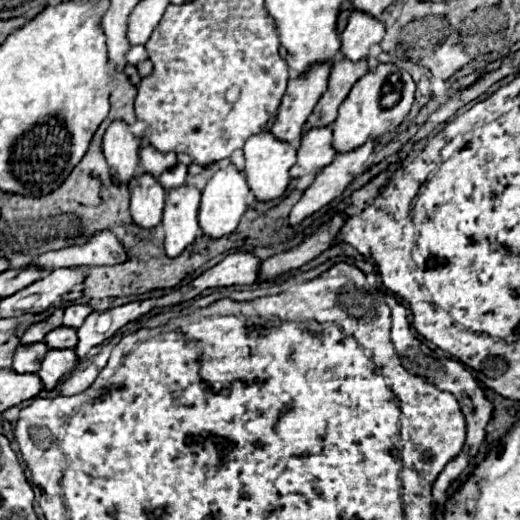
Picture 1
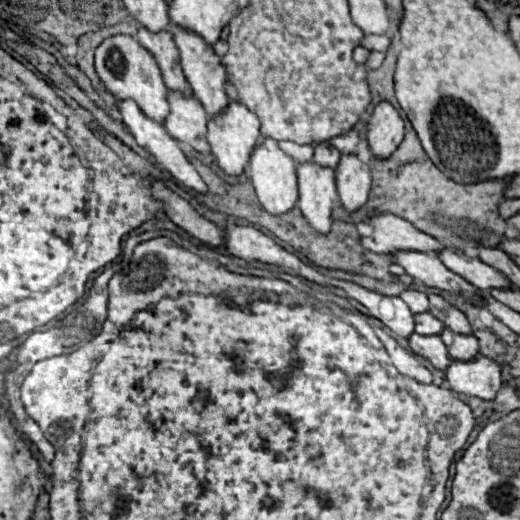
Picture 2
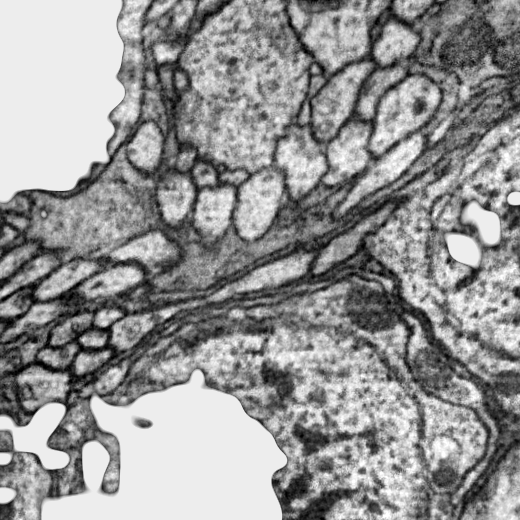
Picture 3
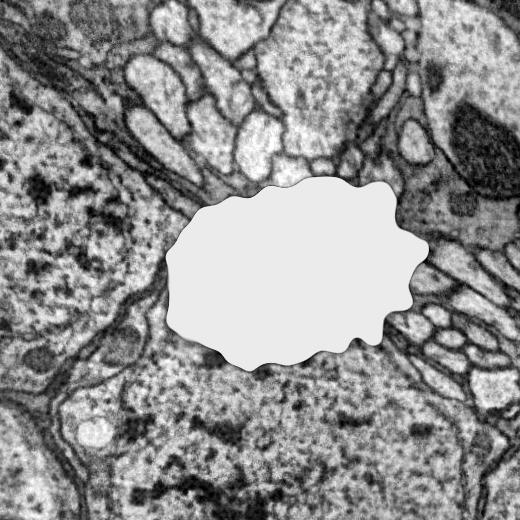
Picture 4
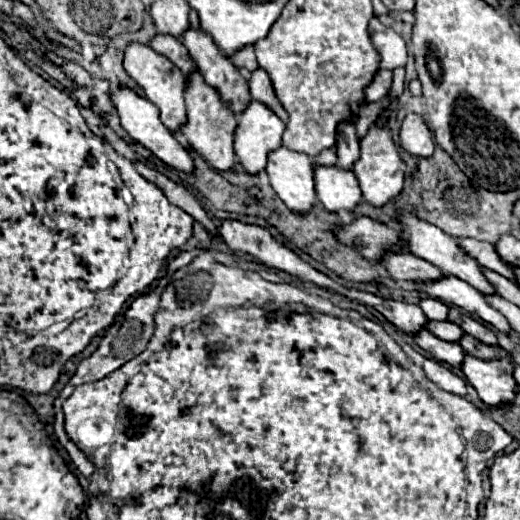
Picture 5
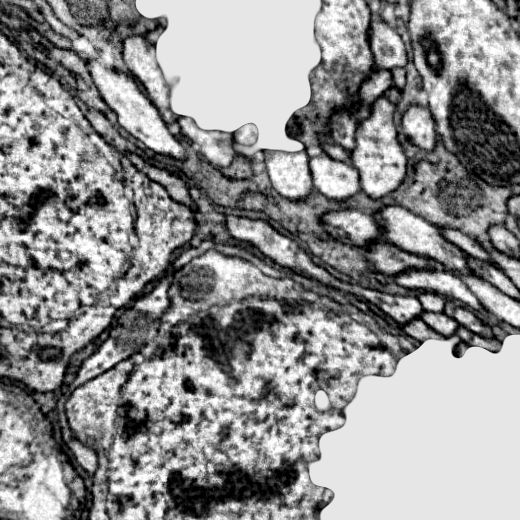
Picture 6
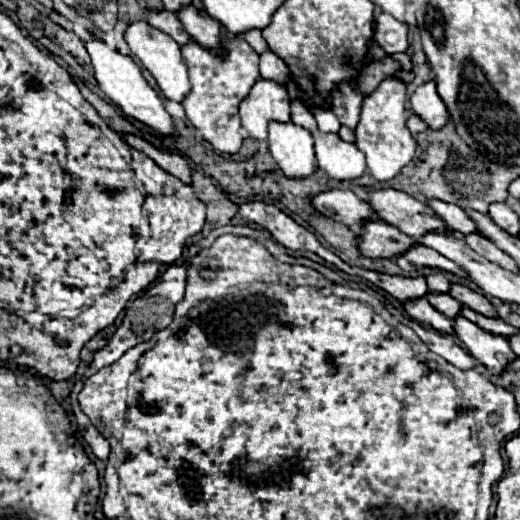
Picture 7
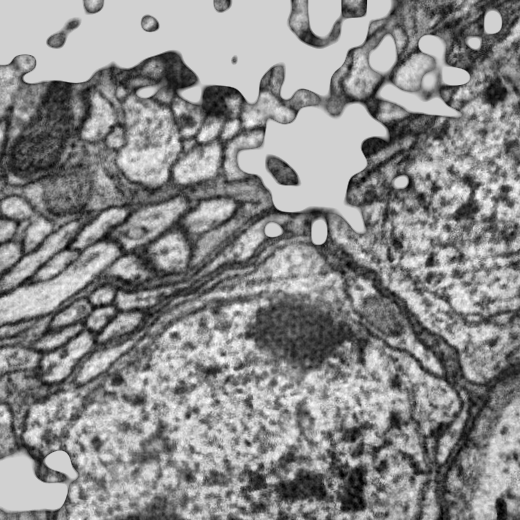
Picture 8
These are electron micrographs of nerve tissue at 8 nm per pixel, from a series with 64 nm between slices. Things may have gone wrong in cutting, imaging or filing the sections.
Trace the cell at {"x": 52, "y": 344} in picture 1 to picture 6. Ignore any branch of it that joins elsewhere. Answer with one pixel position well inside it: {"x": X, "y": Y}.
{"x": 444, "y": 326}

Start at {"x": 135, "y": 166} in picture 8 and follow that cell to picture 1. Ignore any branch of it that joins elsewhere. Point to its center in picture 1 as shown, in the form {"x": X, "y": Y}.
{"x": 147, "y": 199}

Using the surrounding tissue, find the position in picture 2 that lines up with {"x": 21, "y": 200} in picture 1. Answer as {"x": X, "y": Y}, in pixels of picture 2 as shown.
{"x": 479, "y": 196}

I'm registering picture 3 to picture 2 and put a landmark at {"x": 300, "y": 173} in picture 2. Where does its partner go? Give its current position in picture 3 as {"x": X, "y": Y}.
{"x": 227, "y": 205}

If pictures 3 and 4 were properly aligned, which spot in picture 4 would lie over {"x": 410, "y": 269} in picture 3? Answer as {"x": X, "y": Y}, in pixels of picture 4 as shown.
{"x": 142, "y": 256}

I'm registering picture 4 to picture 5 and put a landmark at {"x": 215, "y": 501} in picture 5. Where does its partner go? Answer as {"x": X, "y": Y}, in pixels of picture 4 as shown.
{"x": 215, "y": 501}

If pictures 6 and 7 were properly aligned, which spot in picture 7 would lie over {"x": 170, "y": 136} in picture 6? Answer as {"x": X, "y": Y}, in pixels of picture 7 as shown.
{"x": 177, "y": 127}

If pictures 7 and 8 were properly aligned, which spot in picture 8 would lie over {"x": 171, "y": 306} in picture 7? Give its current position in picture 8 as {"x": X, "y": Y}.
{"x": 368, "y": 317}

